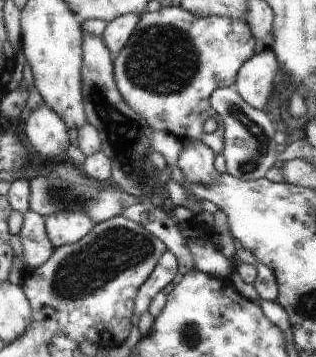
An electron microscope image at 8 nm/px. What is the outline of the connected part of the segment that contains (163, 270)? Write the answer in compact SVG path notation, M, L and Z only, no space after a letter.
M165 250L159 258L155 269L149 279L143 283L134 299L134 317L133 325L137 325L139 316L148 311L149 304L155 295L165 289L173 281L173 277L177 275L177 258L170 250Z

